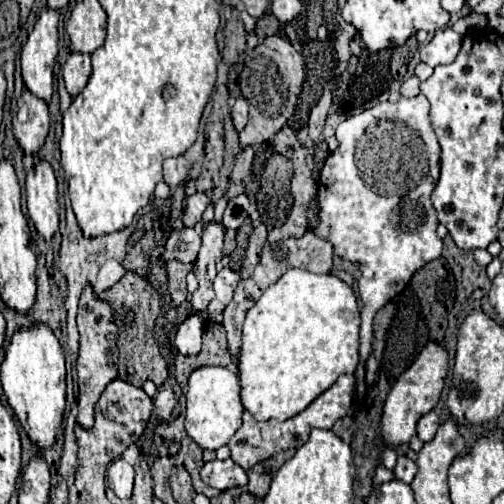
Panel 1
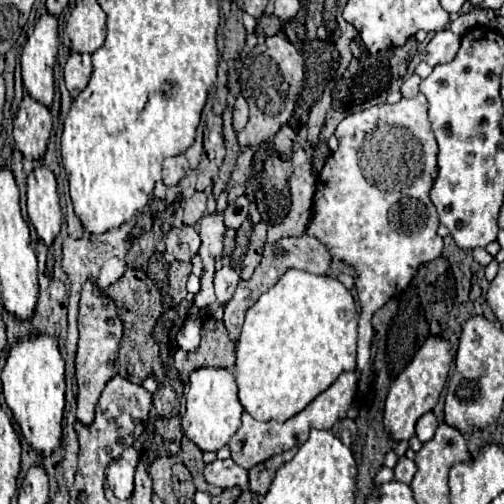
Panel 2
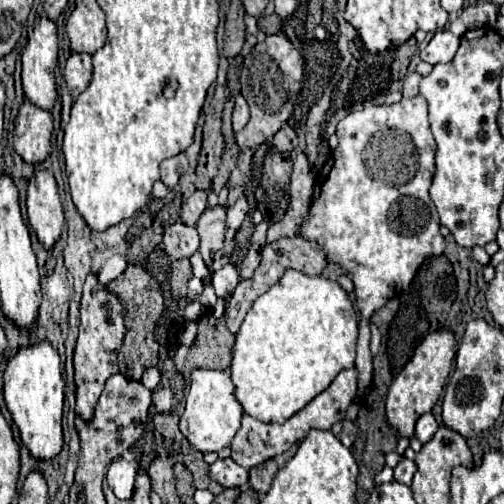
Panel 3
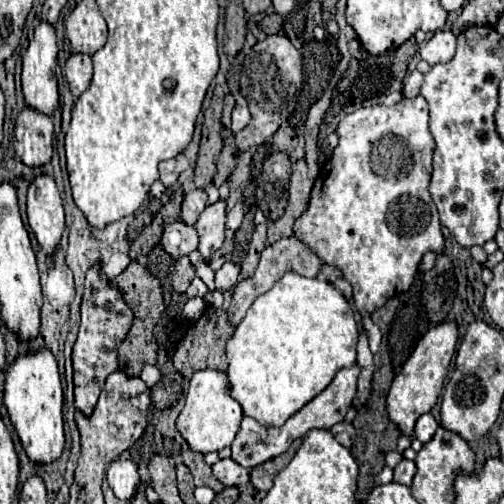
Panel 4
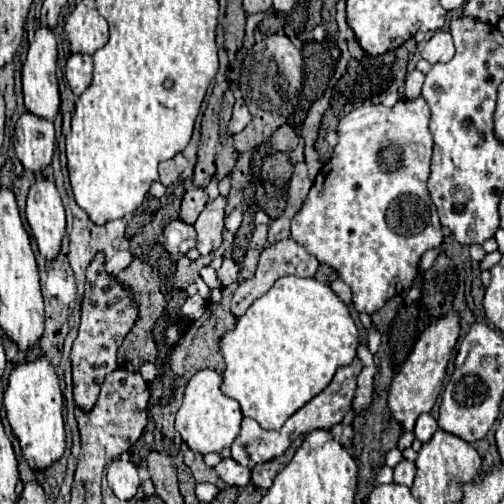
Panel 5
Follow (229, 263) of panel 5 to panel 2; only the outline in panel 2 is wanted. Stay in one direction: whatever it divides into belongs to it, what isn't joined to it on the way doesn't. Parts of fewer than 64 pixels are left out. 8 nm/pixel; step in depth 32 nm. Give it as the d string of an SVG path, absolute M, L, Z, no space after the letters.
M232 266L220 268L220 270L216 272L216 276L214 276L214 288L216 288L216 298L218 298L218 300L216 300L208 310L214 312L220 304L226 304L226 302L232 298L238 282L240 282L240 276L238 276L238 272L236 272Z

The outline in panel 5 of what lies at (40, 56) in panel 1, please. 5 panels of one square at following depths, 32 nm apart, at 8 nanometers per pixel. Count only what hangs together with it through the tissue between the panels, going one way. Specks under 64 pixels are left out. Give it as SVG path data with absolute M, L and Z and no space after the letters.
M48 28L36 30L34 42L28 48L28 56L22 68L22 86L24 86L26 110L44 120L54 120L60 110L60 94L58 94L58 78L56 78L56 38Z

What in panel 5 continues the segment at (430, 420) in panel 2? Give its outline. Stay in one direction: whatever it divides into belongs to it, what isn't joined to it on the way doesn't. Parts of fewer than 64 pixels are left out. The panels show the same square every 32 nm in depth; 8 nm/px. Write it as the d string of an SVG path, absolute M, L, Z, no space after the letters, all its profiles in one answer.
M420 414L418 420L416 420L416 426L414 426L414 436L420 440L420 442L428 442L434 432L438 430L438 424L436 420L430 416L430 414Z

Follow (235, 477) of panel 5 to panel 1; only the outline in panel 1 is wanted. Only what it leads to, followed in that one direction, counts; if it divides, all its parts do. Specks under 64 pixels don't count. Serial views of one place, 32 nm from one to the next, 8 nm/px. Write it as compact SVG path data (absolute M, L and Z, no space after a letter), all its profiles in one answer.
M232 458L206 462L204 468L200 470L200 476L208 486L214 486L218 490L228 490L234 486L246 488L248 484L248 476L244 468L240 468Z

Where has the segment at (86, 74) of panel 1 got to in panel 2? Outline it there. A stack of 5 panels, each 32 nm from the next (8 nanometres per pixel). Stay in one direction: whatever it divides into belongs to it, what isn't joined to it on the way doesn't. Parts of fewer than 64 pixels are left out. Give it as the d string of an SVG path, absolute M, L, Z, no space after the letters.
M70 54L64 66L64 80L72 98L76 98L88 86L90 76L92 76L90 54Z

